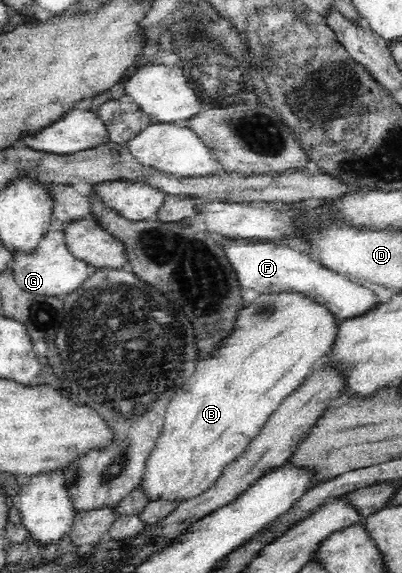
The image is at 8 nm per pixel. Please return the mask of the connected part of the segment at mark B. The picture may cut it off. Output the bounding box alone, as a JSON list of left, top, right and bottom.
[142,290,340,502]

